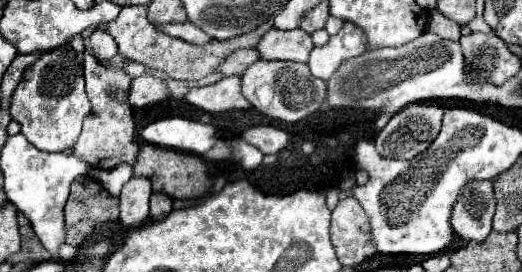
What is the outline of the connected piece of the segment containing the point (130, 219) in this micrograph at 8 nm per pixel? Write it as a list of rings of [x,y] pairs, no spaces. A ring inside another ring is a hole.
[[[133,176],[121,190],[121,222],[123,226],[139,226],[149,218],[151,182],[143,176]]]

